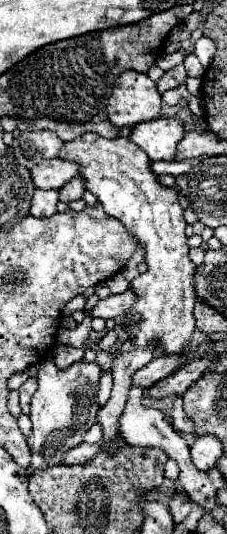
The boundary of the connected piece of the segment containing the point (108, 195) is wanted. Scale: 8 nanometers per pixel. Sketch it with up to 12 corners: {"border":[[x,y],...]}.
{"border":[[87,132],[59,158],[145,246],[129,284],[137,344],[183,352],[195,264],[177,192],[129,138]]}

